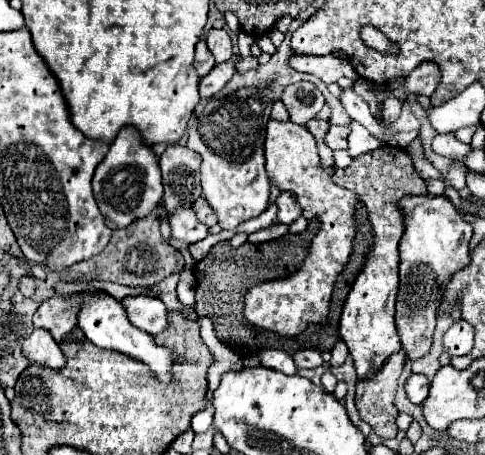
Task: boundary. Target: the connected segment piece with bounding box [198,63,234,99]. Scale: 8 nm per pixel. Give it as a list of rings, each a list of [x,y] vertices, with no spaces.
[[[222,63],[222,65],[216,65],[206,77],[200,79],[200,97],[202,99],[210,99],[214,97],[224,85],[226,81],[234,75],[234,67],[232,63]]]

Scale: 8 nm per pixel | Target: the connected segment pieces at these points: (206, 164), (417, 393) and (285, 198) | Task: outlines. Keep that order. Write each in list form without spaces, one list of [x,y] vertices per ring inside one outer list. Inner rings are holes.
[[[268,85],[238,89],[226,99],[210,99],[188,131],[188,149],[202,155],[204,199],[214,209],[218,225],[226,231],[262,215],[268,207],[270,181],[264,169],[264,139],[272,101]]]
[[[410,375],[410,379],[406,381],[406,393],[412,403],[422,403],[428,397],[428,389],[430,381],[426,379],[426,375]]]
[[[280,193],[276,199],[278,205],[278,221],[290,225],[292,221],[296,221],[302,215],[302,207],[296,201],[296,195],[292,193]]]

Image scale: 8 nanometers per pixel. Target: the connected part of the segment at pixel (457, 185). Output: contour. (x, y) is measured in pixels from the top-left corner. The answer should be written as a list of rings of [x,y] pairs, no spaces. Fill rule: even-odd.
[[[456,163],[450,167],[450,173],[446,173],[444,175],[444,181],[448,183],[448,185],[452,185],[454,189],[464,189],[466,187],[466,179],[464,179],[464,169],[462,167],[458,167]]]

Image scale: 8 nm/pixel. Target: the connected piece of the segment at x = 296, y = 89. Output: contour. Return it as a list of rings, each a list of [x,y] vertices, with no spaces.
[[[300,81],[288,85],[282,93],[282,103],[288,107],[290,121],[296,125],[306,125],[324,105],[324,95],[310,81]]]

